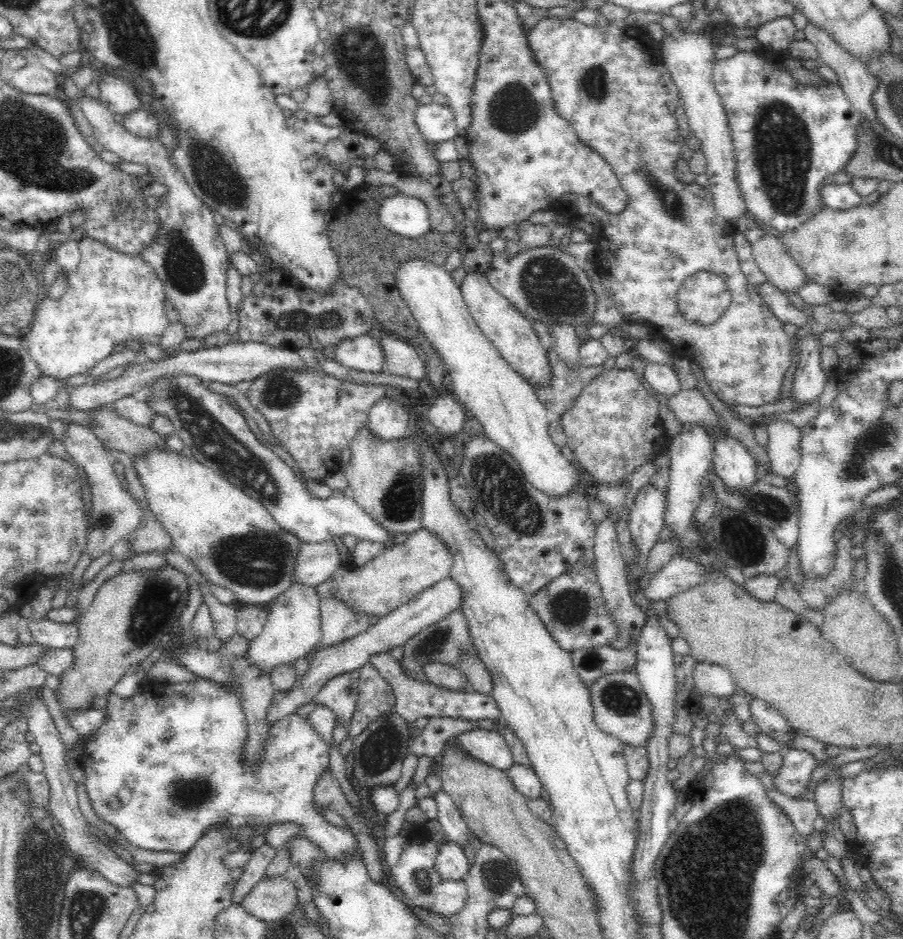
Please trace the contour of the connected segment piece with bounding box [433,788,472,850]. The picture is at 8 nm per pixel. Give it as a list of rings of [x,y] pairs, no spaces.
[[[442,788],[436,790],[433,797],[437,806],[437,820],[443,828],[446,838],[456,844],[456,847],[465,850],[472,839],[472,833],[464,822],[458,807]]]

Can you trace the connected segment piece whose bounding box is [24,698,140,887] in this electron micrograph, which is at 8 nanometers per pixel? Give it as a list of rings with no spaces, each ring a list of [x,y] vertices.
[[[34,698],[32,704],[24,709],[26,710],[27,729],[32,733],[34,741],[40,747],[39,754],[45,768],[43,774],[47,777],[48,785],[50,785],[48,810],[64,828],[62,841],[66,849],[78,862],[91,863],[92,869],[96,869],[103,877],[106,877],[106,880],[116,886],[131,887],[132,884],[138,883],[140,872],[136,872],[132,865],[128,865],[126,861],[118,857],[118,854],[112,851],[110,847],[106,847],[96,837],[92,837],[90,825],[88,825],[86,817],[78,809],[77,782],[72,780],[67,766],[64,743],[60,739],[58,730],[54,727],[52,718],[48,715],[46,704],[44,701]]]

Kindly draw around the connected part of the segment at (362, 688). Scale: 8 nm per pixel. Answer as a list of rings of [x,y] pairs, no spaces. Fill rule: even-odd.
[[[370,663],[359,668],[358,688],[356,706],[347,727],[347,738],[351,741],[366,728],[366,724],[374,722],[382,712],[396,704],[393,688]]]

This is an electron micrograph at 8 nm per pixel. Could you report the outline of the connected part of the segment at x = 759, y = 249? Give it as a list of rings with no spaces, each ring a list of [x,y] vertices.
[[[764,234],[751,244],[753,255],[765,279],[782,292],[795,291],[808,283],[804,271],[794,263],[782,241]]]

